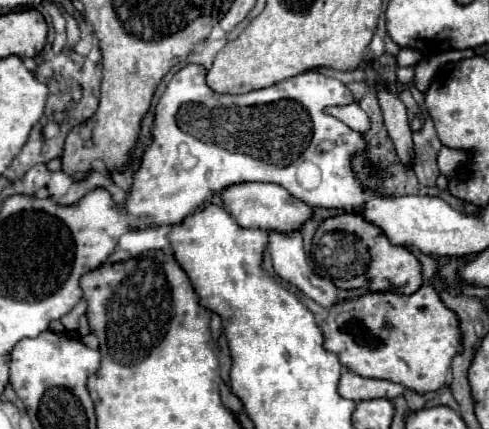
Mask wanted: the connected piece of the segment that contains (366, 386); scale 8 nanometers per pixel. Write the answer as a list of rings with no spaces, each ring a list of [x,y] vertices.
[[[343,371],[339,381],[339,393],[345,399],[351,399],[355,403],[367,401],[367,399],[395,399],[403,395],[405,387],[401,383],[393,383],[387,379],[365,379],[353,371]]]

